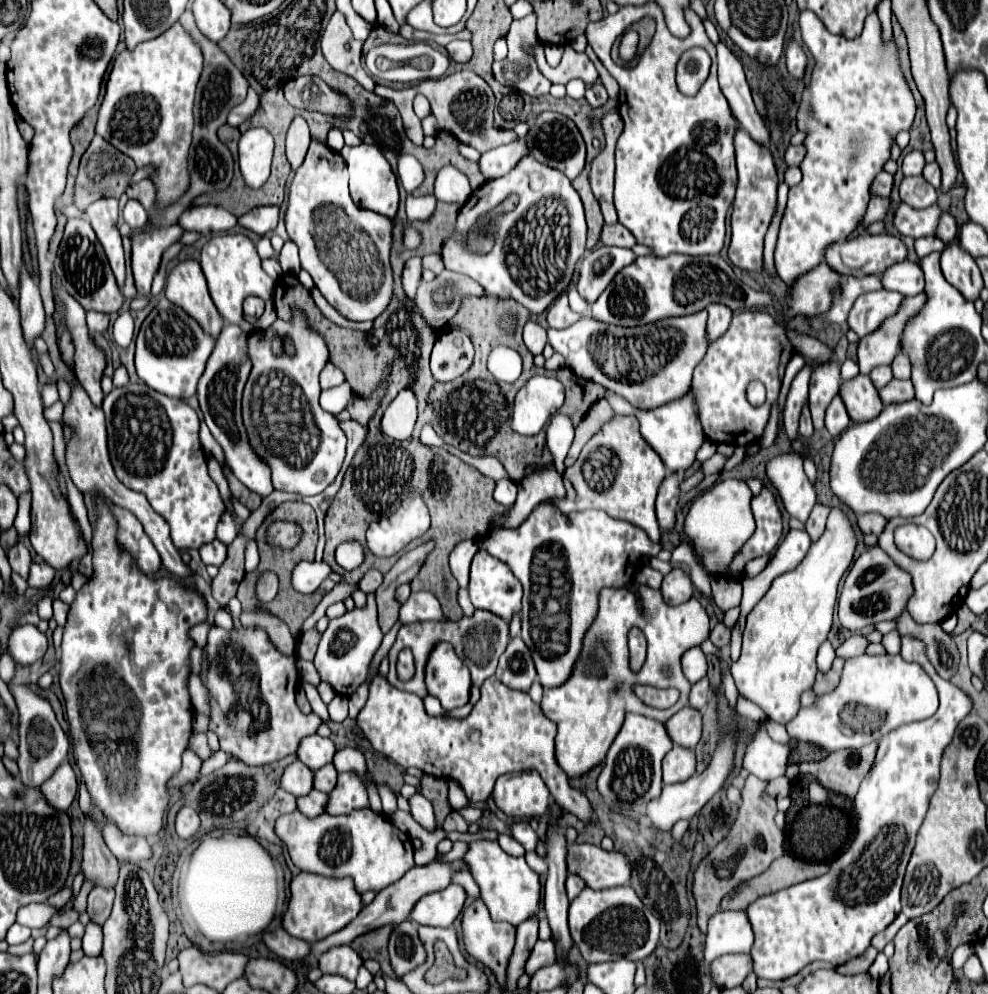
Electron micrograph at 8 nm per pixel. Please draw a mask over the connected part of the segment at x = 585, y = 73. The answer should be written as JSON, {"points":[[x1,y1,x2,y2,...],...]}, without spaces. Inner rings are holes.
{"points":[[542,43,532,45,532,57,536,59,540,73,546,79,550,79,552,83,566,85,570,79,582,79,586,85,592,85,592,83,598,81,598,71,596,71,594,63,586,57,586,53,576,53,570,45,566,47,566,51,564,51,562,61,560,61,558,67,550,67,546,63,544,45]]}

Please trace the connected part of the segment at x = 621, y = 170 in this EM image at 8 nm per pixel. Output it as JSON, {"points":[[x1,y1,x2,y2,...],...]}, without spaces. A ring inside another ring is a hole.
{"points":[[648,1,644,5,626,5,620,7,618,13,608,15,596,23,586,27,588,45,594,49,596,57,610,71,610,75,620,85,620,105,618,113,624,121,624,131,616,141,616,187,614,187,614,205,618,211,618,221,636,237,638,245,646,245,654,255,664,257,668,253,684,253,684,255,714,255,724,247,726,233,726,213,734,201,736,191,736,163,734,163,734,147,732,147,732,131,736,131,738,123,732,119,728,111,728,101,718,87,716,79,716,49,712,47,700,17,692,11,684,11,688,15,688,23,692,33,688,39,680,41,674,37,664,21,662,7,656,1],[650,15,656,19,656,33,644,53,638,57,634,65,616,65,611,57,611,46,619,38,626,27],[700,45,712,55,712,69,704,85,700,87,696,97,686,97,678,91,674,83,674,67,688,47],[714,175,718,175,720,183,714,183]]}

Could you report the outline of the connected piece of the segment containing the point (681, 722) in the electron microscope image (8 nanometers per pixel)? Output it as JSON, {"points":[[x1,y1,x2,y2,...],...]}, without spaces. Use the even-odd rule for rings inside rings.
{"points":[[684,707,676,715,672,715,666,723,666,733,674,745,694,749,702,735,702,717,696,709]]}

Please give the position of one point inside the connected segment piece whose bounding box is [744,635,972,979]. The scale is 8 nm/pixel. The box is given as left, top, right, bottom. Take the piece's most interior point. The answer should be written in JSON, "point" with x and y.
{"point":[832,918]}

